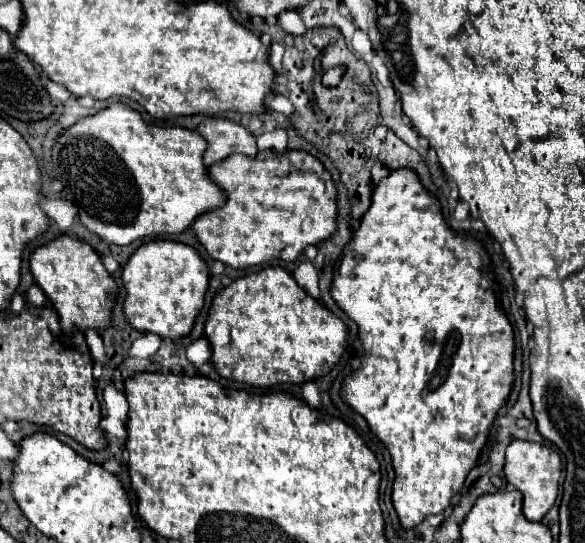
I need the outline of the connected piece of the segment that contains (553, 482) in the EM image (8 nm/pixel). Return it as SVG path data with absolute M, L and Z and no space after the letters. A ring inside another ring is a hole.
M514 440L506 448L506 464L504 464L504 478L510 486L520 490L524 494L524 516L532 522L540 522L542 516L554 506L560 486L560 474L562 474L562 460L556 450L550 446L538 444L538 442L526 442L526 440Z

